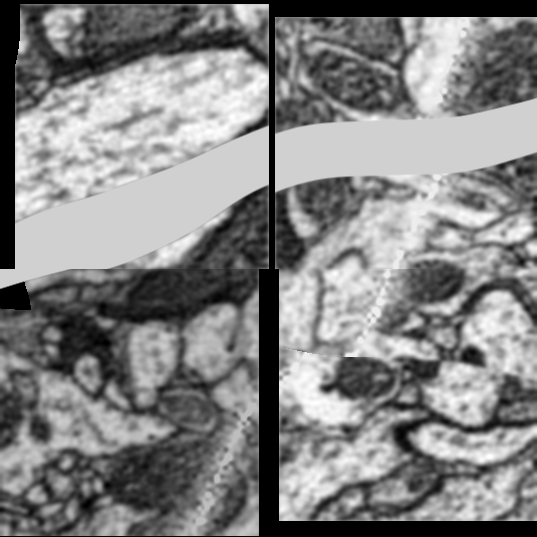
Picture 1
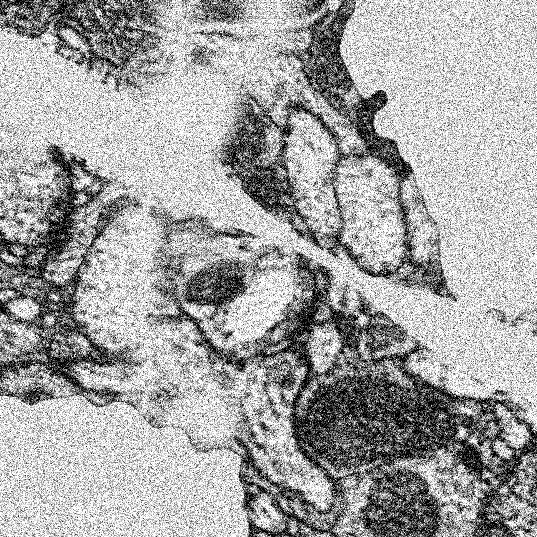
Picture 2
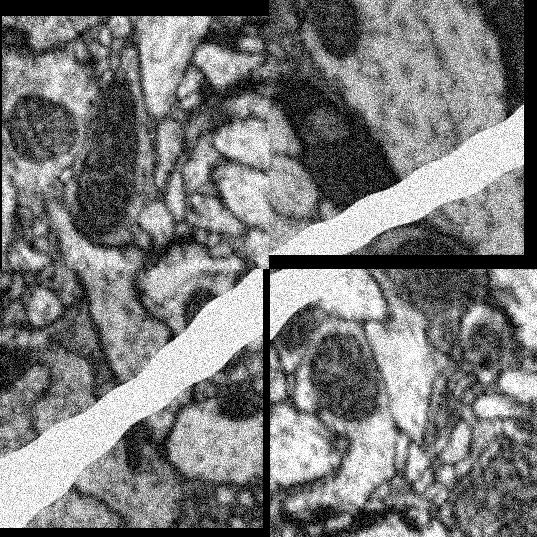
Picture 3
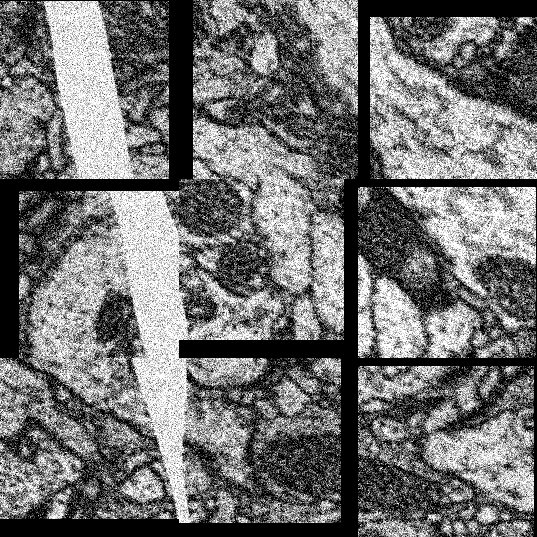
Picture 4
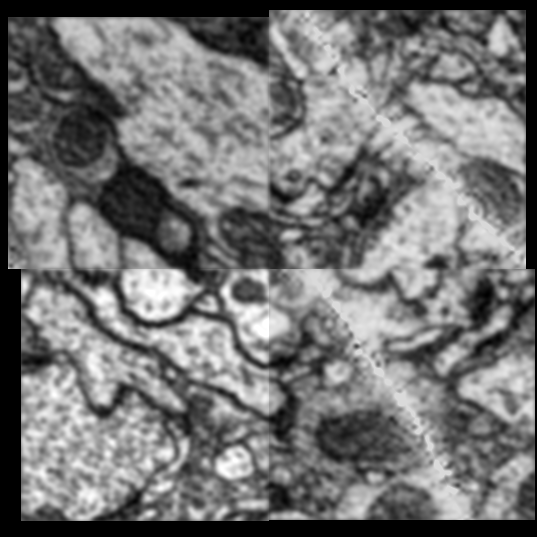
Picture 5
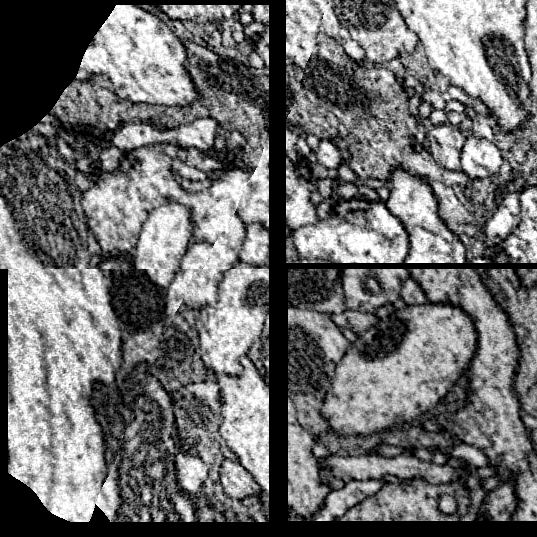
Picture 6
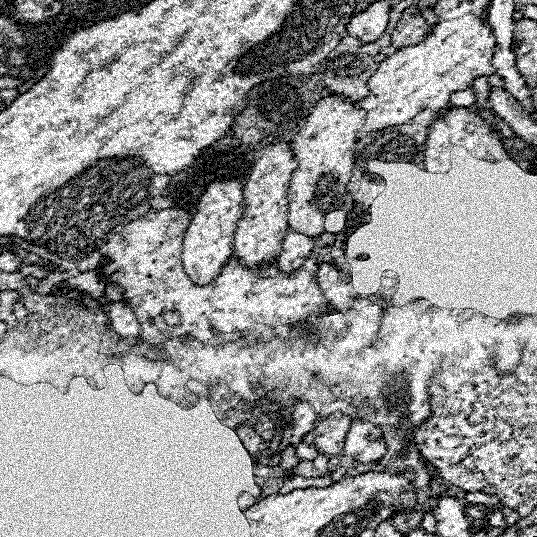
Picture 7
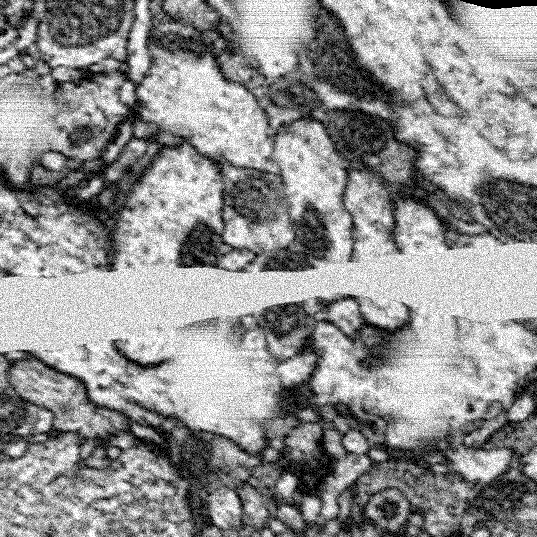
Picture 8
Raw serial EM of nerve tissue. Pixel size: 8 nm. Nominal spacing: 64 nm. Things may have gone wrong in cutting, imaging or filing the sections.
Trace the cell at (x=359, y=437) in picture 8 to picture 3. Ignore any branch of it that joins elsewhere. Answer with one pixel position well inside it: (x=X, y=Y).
(x=153, y=217)

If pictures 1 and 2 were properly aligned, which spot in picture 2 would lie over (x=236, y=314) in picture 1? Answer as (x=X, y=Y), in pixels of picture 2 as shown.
(x=403, y=194)

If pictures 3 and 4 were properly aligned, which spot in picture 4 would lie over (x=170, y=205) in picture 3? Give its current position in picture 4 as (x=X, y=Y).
(x=305, y=388)

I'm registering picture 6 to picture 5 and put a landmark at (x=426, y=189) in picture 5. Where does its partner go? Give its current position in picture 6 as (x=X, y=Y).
(x=350, y=415)

